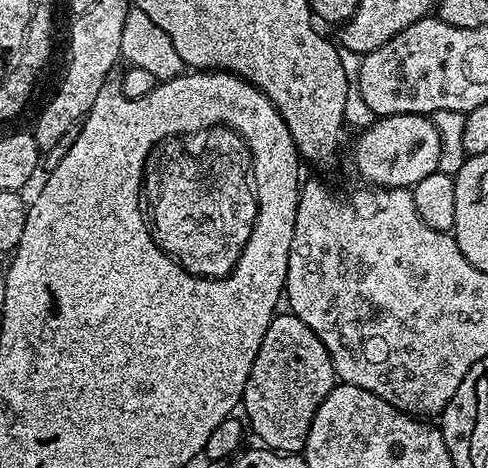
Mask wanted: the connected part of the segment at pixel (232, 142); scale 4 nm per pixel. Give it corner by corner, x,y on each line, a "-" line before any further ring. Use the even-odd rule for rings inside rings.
222,126
212,133
203,132
203,136
195,136
193,142
187,142
187,144
167,144
167,148
163,148
163,152
159,152
159,160
151,160
151,172
147,172
147,189
141,194
142,199
145,201
145,216
149,221
151,237
155,239
156,246
166,256
173,257
191,276
204,278
227,276
235,269
235,264
241,258
241,250
245,250
245,242
249,242
249,234
253,230
255,219
257,218
257,210
259,209
257,192
253,187
253,177
251,175
251,151
247,149
247,141
239,133
232,130
232,128
224,128
-
187,144
193,144
191,150
189,150
189,152
193,152
193,156
199,156
199,152
211,152
207,162
199,164
199,162
193,162
193,160
187,160
185,156
181,156
183,152
187,152

